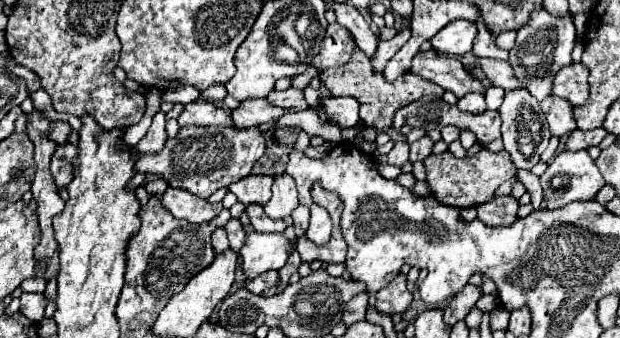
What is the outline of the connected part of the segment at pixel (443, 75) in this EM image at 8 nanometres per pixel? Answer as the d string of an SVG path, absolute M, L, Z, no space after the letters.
M434 49L430 51L418 51L412 59L412 69L414 75L420 75L428 81L434 81L440 85L444 91L452 91L458 99L464 97L470 91L480 91L484 93L486 89L480 85L478 79L474 79L464 65L446 55L438 55Z

